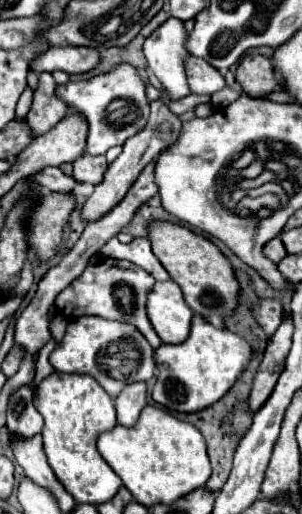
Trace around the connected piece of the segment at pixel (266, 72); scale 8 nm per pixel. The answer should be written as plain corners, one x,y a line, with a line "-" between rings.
246,55
236,69
236,81
252,97
264,97
278,85
272,61
262,55

